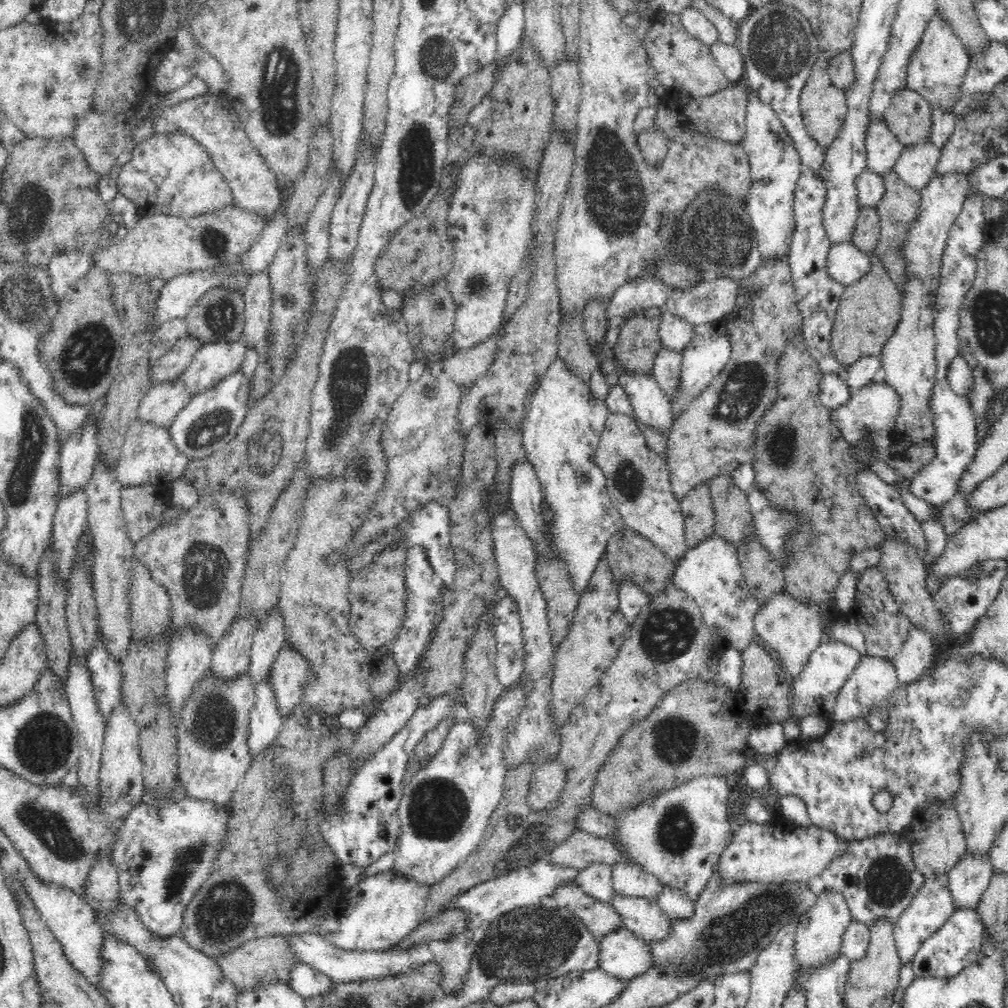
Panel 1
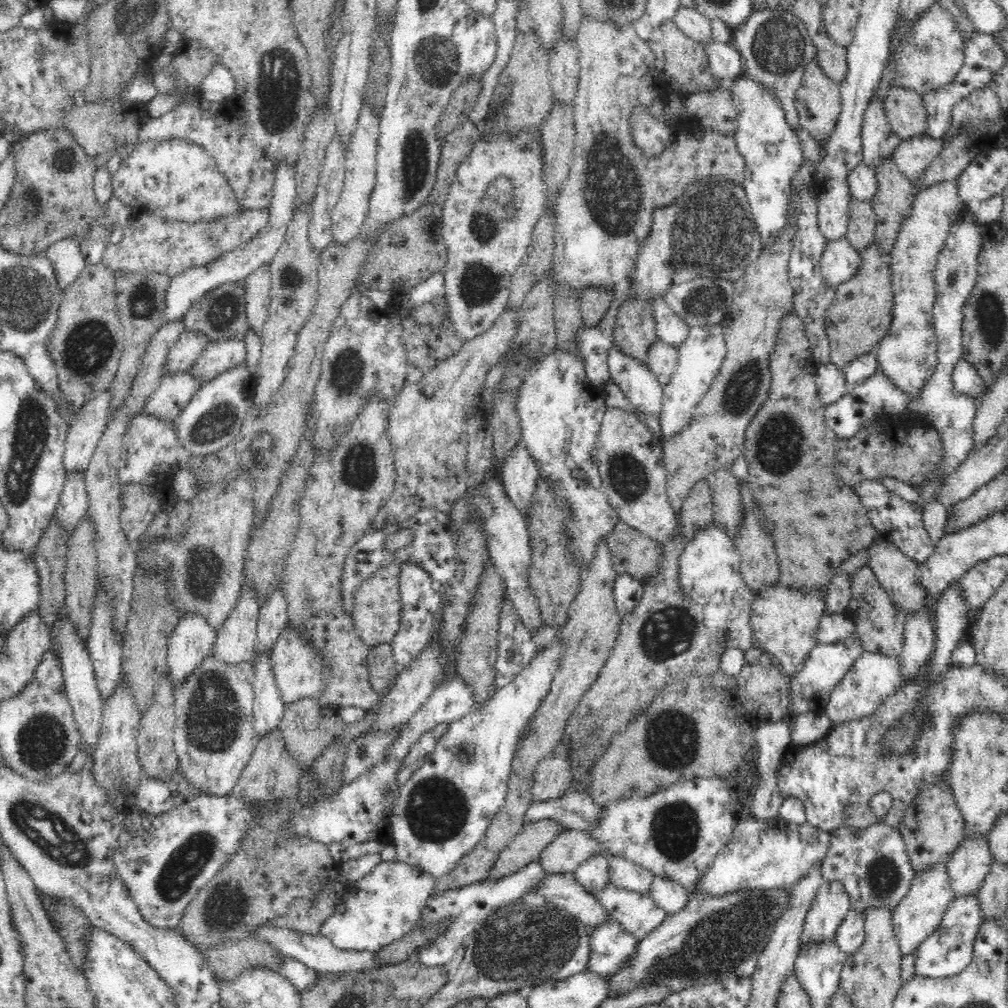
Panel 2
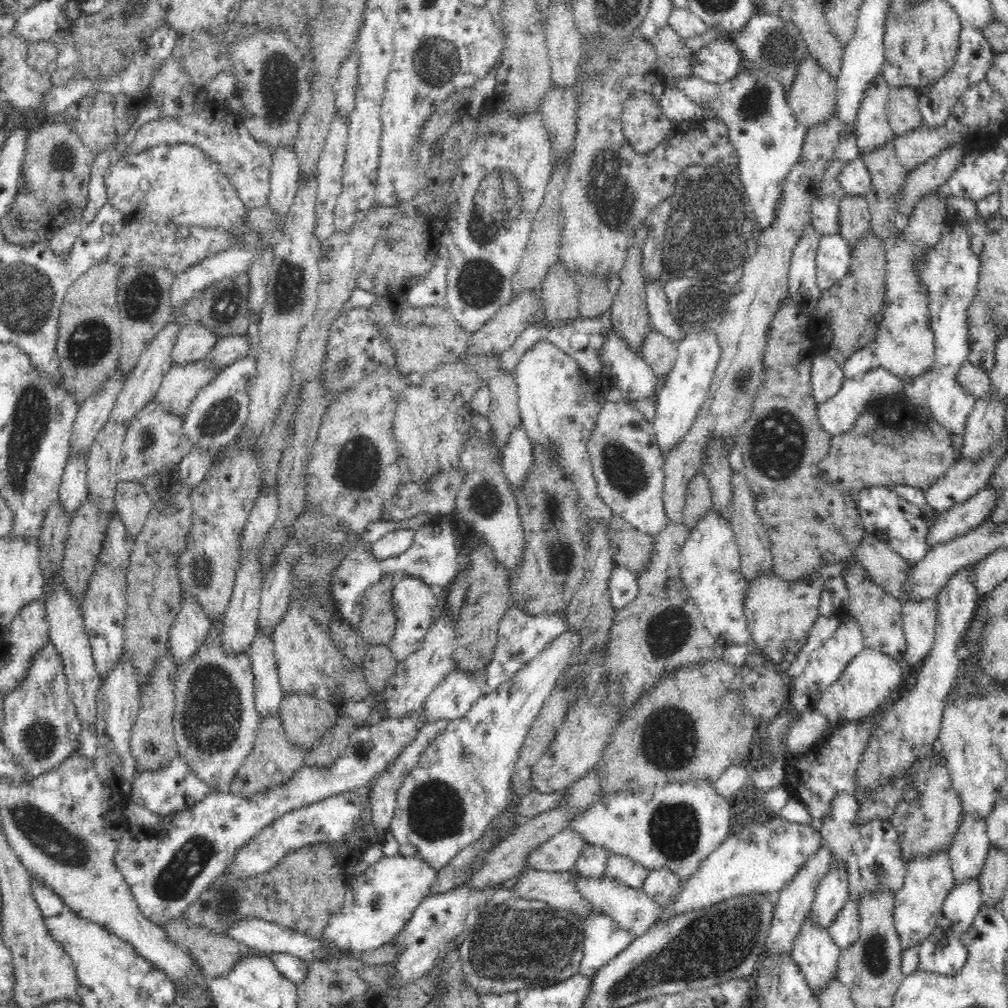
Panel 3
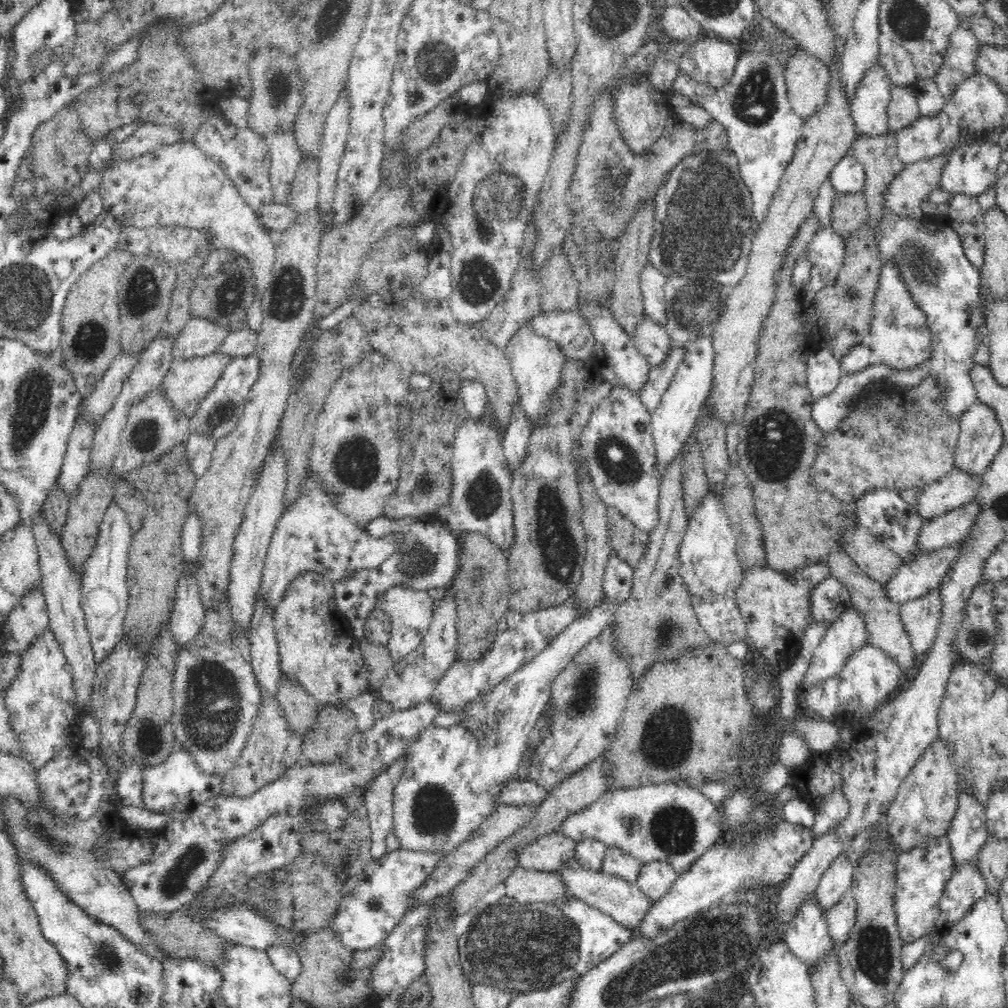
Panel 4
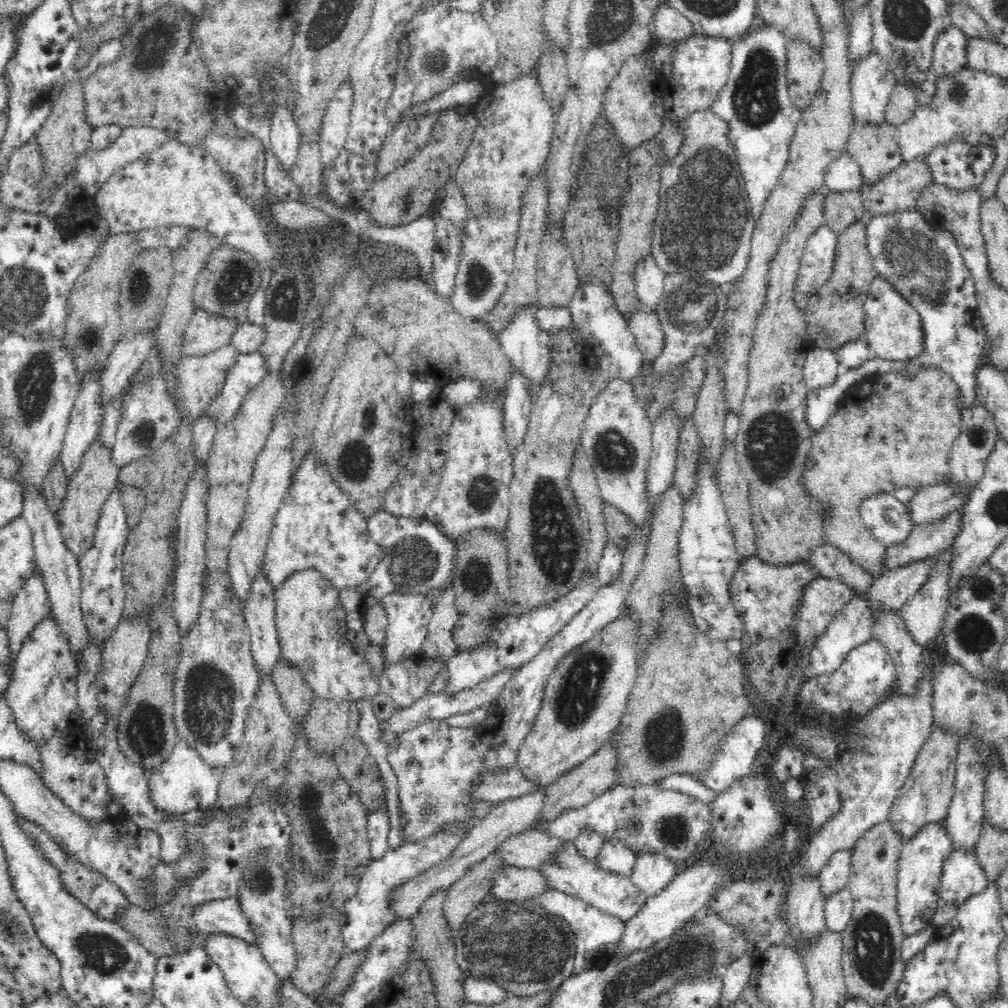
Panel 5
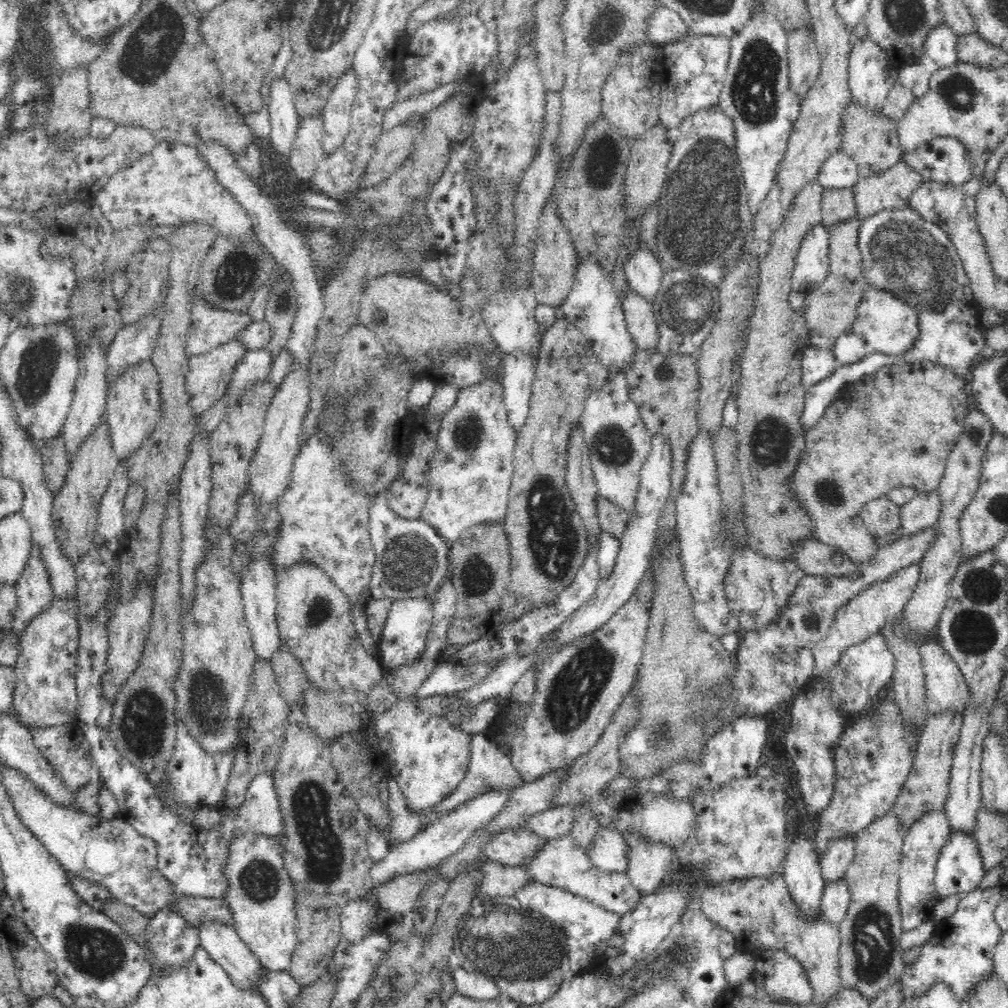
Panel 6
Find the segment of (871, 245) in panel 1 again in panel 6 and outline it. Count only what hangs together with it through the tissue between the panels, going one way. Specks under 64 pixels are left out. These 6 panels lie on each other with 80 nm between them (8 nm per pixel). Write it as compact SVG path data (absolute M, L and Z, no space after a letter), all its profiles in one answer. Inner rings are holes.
M853 187L841 189L825 188L821 198L820 224L832 226L856 217Z

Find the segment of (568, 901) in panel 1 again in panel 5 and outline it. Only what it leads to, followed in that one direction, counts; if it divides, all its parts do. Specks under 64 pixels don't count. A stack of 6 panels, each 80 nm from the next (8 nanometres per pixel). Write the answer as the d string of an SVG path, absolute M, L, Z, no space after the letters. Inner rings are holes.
M506 866L493 878L491 884L492 899L515 901L519 899L524 903L527 899L533 899L541 895L549 888L544 875L538 870L530 868L517 868Z

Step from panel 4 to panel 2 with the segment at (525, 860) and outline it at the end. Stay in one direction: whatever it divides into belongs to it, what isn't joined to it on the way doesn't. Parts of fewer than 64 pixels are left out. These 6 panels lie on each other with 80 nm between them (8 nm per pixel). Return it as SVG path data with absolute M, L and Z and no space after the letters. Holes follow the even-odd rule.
M564 829L542 850L537 862L547 872L574 872L590 856L608 856L601 842L594 840L584 831Z

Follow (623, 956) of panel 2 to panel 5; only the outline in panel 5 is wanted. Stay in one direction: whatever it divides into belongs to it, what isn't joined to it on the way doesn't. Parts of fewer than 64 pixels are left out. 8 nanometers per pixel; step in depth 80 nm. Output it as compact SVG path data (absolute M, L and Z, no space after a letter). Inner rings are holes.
M558 889L545 890L541 895L536 895L533 900L546 912L551 912L551 914L559 916L561 920L565 920L571 931L576 934L576 938L573 940L575 946L574 974L596 968L596 966L608 962L613 956L614 949L622 938L625 925L622 919L609 915L585 900Z

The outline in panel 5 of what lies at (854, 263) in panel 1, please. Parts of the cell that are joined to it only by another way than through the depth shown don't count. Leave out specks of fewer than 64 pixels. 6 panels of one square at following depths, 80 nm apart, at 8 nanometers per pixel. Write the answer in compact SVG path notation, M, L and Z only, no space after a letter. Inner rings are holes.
M820 225L817 232L808 238L800 260L796 290L807 295L815 295L820 287L830 280L834 272L836 250L838 250L838 234L826 225Z

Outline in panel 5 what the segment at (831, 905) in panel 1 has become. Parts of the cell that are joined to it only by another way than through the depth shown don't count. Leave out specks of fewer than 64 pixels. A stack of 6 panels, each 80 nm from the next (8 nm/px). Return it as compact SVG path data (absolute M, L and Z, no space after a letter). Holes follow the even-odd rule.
M848 848L846 850L838 850L826 862L826 866L822 867L818 877L825 899L827 899L829 894L838 893L840 889L846 888L852 867L852 856L853 852Z

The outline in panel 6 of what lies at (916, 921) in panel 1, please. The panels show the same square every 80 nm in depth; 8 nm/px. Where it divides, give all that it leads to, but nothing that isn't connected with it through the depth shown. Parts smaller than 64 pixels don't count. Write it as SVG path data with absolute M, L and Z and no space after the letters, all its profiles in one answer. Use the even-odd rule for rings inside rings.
M945 808L925 812L907 828L899 867L899 909L902 913L903 932L911 931L914 927L920 926L924 920L933 918L934 906L942 899L935 887L935 870L938 856L950 831Z

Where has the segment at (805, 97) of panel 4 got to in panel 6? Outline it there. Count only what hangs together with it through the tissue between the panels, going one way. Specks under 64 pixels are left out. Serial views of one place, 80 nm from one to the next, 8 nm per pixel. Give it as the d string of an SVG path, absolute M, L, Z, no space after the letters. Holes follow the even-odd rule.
M808 29L788 31L787 38L790 89L804 100L821 73L821 55Z

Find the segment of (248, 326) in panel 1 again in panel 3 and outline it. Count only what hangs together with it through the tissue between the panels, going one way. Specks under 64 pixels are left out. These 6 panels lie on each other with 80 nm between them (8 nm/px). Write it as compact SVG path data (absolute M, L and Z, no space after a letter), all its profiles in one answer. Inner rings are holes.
M158 144L138 154L125 154L116 164L108 167L104 180L107 200L112 208L124 215L126 223L156 222L223 228L234 235L235 247L256 251L258 258L249 270L249 304L251 313L261 318L262 308L266 304L270 266L274 259L273 248L263 246L262 235L243 226L248 218L248 209L230 179L211 156L192 144Z

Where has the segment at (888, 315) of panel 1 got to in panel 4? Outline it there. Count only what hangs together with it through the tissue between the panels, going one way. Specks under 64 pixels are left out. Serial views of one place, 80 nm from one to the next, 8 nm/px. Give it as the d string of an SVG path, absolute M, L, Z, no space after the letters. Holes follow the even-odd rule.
M867 222L861 224L852 236L845 239L846 260L838 278L830 282L828 286L815 293L814 304L805 308L807 319L812 320L812 325L816 329L828 332L818 343L840 360L856 344L860 344L870 332L870 325L874 320L872 306L879 286L880 274L884 261L878 251L878 241L876 241L876 230Z

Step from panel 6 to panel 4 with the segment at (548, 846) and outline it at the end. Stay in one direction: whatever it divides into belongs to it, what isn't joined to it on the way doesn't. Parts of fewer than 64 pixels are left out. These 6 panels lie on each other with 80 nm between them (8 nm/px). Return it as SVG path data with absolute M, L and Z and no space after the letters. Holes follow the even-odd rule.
M575 857L570 858L566 866L562 866L557 872L560 873L569 894L600 909L630 930L637 927L649 911L652 900L640 890L637 883L632 884L616 875L605 875L601 870L585 868Z

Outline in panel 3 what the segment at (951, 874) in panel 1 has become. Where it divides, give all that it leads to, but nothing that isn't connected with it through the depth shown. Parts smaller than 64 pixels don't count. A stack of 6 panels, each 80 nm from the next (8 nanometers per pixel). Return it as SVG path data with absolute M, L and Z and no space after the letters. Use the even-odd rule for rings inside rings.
M966 811L961 812L961 823L953 834L950 846L950 869L954 873L954 882L977 879L981 868L986 864L990 850L990 837L987 835L987 819L972 817Z

